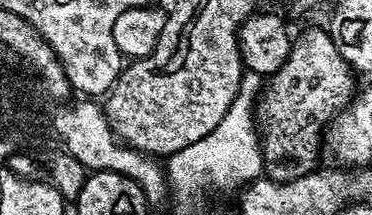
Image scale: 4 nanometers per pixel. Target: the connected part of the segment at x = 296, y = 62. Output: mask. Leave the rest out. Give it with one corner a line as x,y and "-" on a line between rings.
324,27
309,28
301,37
292,41
287,62
268,77
255,100
255,127
261,138
263,172
270,180
286,184
288,180
303,178
318,167
317,155
323,152
323,137
330,124
354,99
354,69
341,57
333,45
333,37

